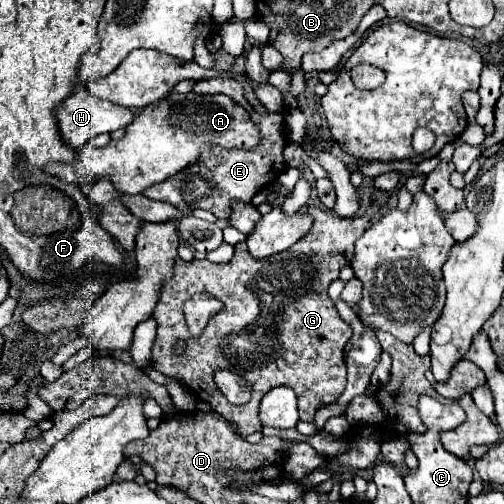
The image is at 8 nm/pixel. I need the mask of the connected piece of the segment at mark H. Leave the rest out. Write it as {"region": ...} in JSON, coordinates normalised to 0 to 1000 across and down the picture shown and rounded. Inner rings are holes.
{"region":[[[169,171],[153,175],[137,194],[129,194],[129,202],[121,202],[121,210],[113,210],[113,218],[105,218],[105,234],[113,242],[113,258],[125,270],[125,282],[137,282],[137,294],[153,294],[165,290],[173,278],[181,278],[192,266],[204,262],[224,262],[236,254],[248,254],[252,246],[264,242],[264,226],[256,214],[212,202],[212,198],[196,198],[185,187],[177,187],[177,179],[169,179]]]}

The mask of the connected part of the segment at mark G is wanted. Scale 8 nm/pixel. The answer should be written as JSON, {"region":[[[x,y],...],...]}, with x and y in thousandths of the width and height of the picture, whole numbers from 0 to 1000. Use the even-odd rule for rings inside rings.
{"region":[[[633,353],[625,361],[633,409],[601,409],[597,417],[613,417],[621,425],[621,456],[597,472],[597,480],[581,484],[573,496],[546,504],[526,516],[506,516],[494,508],[486,480],[466,484],[466,504],[454,520],[446,524],[423,524],[415,516],[379,516],[367,520],[359,512],[347,512],[343,528],[343,552],[323,563],[323,579],[315,591],[315,603],[304,619],[304,631],[315,639],[312,671],[304,683],[304,702],[300,702],[300,726],[367,762],[391,790],[403,798],[415,798],[419,813],[438,821],[446,833],[462,837],[474,853],[478,865],[494,865],[510,853],[518,853],[514,837],[514,798],[518,790],[546,766],[573,766],[585,774],[593,790],[593,833],[601,837],[621,837],[625,817],[637,806],[661,802],[685,774],[688,762],[688,730],[681,714],[681,690],[700,667],[700,655],[692,643],[685,643],[665,611],[665,603],[649,587],[649,567],[673,552],[673,536],[685,524],[696,524],[700,516],[700,484],[704,476],[732,452],[732,429],[696,429],[696,433],[677,433],[661,421],[661,401],[665,401],[665,377],[661,361],[653,353]],[[411,579],[438,595],[442,615],[435,615],[415,647],[399,659],[399,667],[383,671],[375,663],[375,651],[367,643],[367,623],[363,623],[363,603],[375,595],[383,583]],[[363,675],[371,702],[367,710],[351,710],[343,702],[347,679]],[[438,730],[462,730],[470,742],[490,750],[502,762],[498,794],[490,802],[466,806],[454,794],[442,790],[442,782],[431,782],[431,766],[423,758],[423,738]]]}

